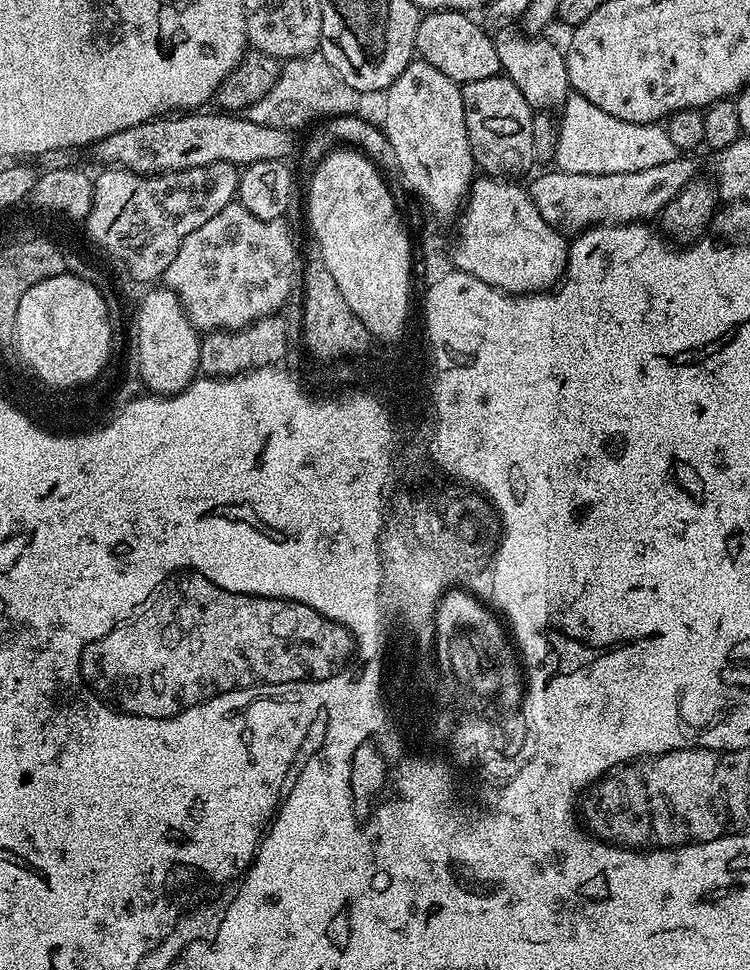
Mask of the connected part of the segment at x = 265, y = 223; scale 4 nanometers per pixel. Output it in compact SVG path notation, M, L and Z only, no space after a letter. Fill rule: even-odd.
M233 202L218 210L214 218L202 222L194 234L182 238L174 262L166 266L162 284L178 297L188 320L201 333L233 332L235 328L245 328L256 320L277 315L280 307L291 298L292 287L298 284L298 265L302 256L296 253L296 240L284 223L283 219L254 218L246 206Z

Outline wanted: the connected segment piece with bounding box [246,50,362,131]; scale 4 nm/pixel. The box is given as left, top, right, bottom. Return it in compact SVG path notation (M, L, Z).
M320 51L311 52L285 61L281 65L279 78L274 86L246 110L246 118L259 125L273 126L288 131L303 129L311 122L328 119L331 116L357 115L362 94L346 82L334 70Z

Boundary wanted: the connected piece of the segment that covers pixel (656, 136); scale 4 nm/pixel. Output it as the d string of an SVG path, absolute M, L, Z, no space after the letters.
M575 94L569 95L558 116L558 146L556 147L555 167L570 174L626 174L634 170L650 170L650 166L662 166L663 163L677 159L678 153L674 142L670 142L667 127L655 124L635 124L622 118L614 118L614 114L606 114L606 110L598 110L594 102Z

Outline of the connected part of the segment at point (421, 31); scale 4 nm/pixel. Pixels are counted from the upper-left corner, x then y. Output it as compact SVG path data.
M428 12L418 26L416 52L419 59L425 60L434 70L442 70L461 86L478 82L478 78L490 78L501 75L500 59L495 39L483 23L472 21L466 12Z

